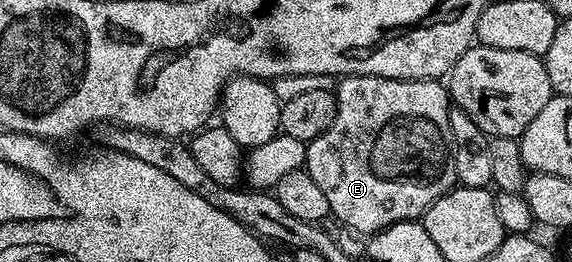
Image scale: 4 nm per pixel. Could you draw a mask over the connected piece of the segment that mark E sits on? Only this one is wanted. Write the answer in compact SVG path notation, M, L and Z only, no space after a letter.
M343 77L337 85L338 115L324 135L307 144L304 166L328 198L333 220L373 235L401 221L421 218L433 201L456 185L450 150L452 102L447 86L438 79L401 81L387 77Z

